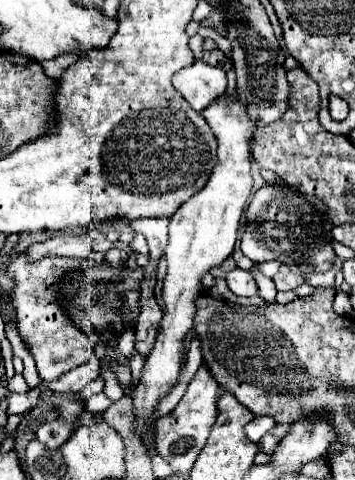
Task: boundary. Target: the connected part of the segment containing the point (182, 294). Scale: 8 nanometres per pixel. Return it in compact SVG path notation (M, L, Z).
M225 91L221 97L217 97L207 109L201 113L205 121L209 123L215 139L217 139L217 163L215 169L207 181L207 185L195 193L191 199L187 199L171 217L169 225L169 243L165 249L167 257L167 277L163 283L163 301L165 301L165 315L163 315L163 333L159 333L155 347L143 367L141 383L137 387L133 405L135 405L135 429L141 433L143 427L153 417L153 405L157 405L169 389L177 383L181 367L183 367L183 339L185 333L193 327L195 317L195 297L201 295L201 275L207 273L211 267L223 263L227 257L231 257L235 243L237 243L237 231L239 221L243 215L243 209L247 205L247 199L253 189L253 177L251 177L251 161L249 161L249 141L253 139L253 131L257 127L257 121L249 117L247 107L239 101L237 95L231 95Z

